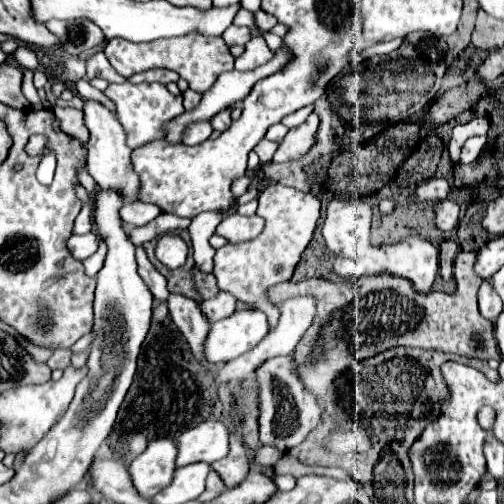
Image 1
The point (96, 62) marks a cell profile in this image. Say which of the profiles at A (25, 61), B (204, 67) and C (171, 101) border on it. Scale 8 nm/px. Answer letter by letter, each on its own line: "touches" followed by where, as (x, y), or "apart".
A: apart
B: touches (112, 65)
C: touches (118, 82)

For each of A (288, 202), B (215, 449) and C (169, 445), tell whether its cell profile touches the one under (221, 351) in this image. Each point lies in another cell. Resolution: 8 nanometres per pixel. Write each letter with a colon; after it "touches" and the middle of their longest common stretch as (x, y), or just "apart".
A: touches (257, 308)
B: apart
C: apart

